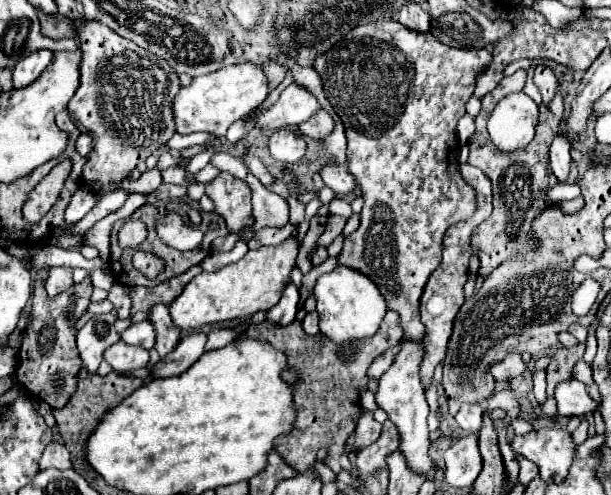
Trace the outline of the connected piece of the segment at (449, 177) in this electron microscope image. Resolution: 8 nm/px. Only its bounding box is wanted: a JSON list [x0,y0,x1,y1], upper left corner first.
[315,18,491,342]

